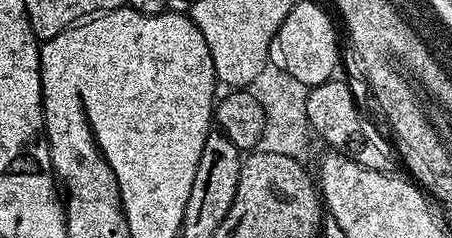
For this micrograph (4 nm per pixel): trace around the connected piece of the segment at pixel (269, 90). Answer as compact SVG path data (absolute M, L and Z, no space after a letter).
M267 61L247 89L255 95L265 113L264 131L258 141L258 148L265 153L287 155L301 164L308 164L311 157L311 139L313 140L313 132L306 117L310 86L292 78L285 71L280 71L275 63Z

